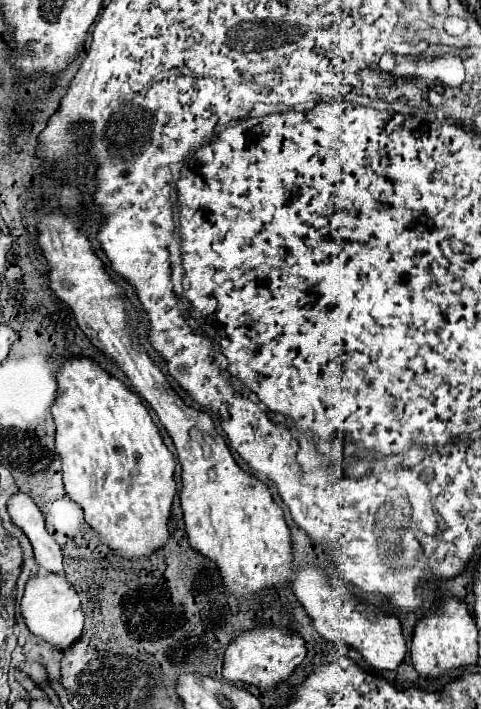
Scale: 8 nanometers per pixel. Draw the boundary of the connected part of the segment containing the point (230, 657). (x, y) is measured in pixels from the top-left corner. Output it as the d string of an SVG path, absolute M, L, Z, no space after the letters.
M260 627L248 633L242 633L236 641L232 641L224 653L222 677L234 685L254 685L262 691L274 689L278 683L288 681L294 669L304 661L306 647L300 635L278 627Z

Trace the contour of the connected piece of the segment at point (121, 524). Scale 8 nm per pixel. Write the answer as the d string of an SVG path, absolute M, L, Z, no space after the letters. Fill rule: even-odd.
M70 359L58 371L56 379L58 397L52 407L52 415L56 421L56 449L62 457L66 493L84 509L86 523L114 555L128 561L150 557L170 539L168 519L172 515L172 501L176 495L174 455L162 443L160 431L152 423L142 399L122 381L108 375L98 363L90 359Z

